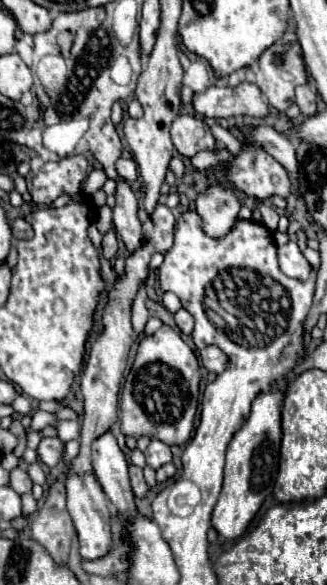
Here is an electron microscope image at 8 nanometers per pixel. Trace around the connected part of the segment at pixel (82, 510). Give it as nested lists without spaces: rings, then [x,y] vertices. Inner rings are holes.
[[[67,441],[63,443],[63,465],[65,465],[65,489],[67,489],[67,511],[73,519],[73,525],[79,535],[81,545],[81,557],[83,559],[97,559],[103,557],[111,545],[113,545],[113,531],[111,531],[111,503],[109,497],[101,491],[101,485],[97,483],[97,477],[93,473],[89,475],[77,475],[69,471],[69,463],[79,455],[79,441]]]

